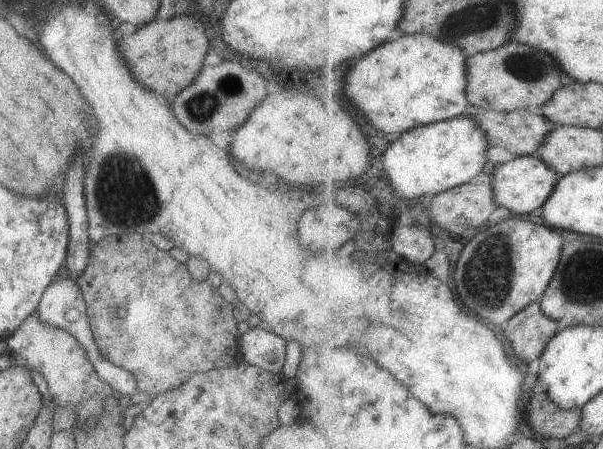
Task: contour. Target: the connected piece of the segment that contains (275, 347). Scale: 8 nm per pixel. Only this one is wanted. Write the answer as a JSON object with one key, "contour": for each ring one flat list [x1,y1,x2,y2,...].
{"contour":[[264,326,250,328,239,335,240,358,272,375,281,374,285,345,283,338]]}

